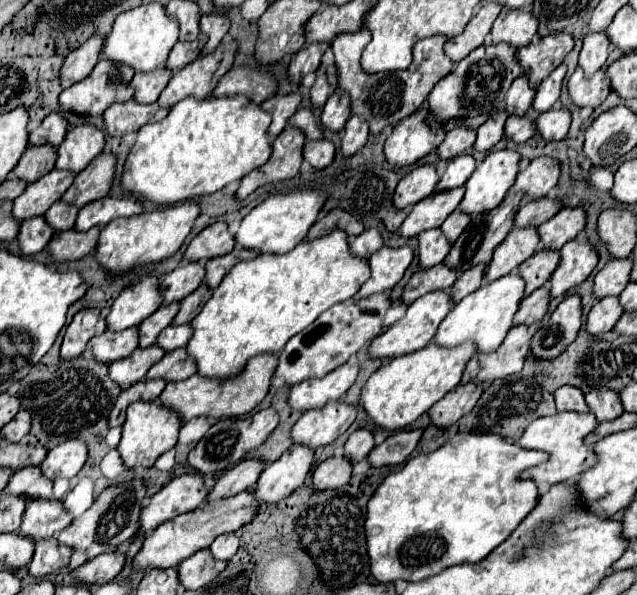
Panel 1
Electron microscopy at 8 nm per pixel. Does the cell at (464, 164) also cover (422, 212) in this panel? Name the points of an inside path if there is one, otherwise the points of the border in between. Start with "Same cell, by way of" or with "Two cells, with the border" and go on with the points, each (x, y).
Two cells, with the border (434, 193), (442, 193), (445, 191), (457, 189), (457, 187), (464, 186)

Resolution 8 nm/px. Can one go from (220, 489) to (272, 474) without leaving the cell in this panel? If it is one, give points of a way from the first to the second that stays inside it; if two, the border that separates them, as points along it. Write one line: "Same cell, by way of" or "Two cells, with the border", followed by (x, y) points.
Two cells, with the border (248, 491), (257, 484), (266, 466)

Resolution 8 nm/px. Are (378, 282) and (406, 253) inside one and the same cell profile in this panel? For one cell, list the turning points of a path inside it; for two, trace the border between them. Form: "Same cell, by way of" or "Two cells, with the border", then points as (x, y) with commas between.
Same cell, by way of (386, 283)

